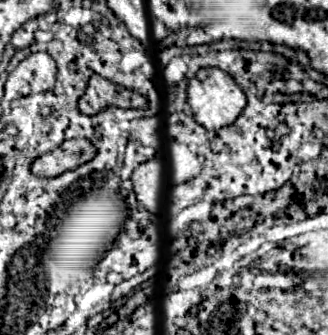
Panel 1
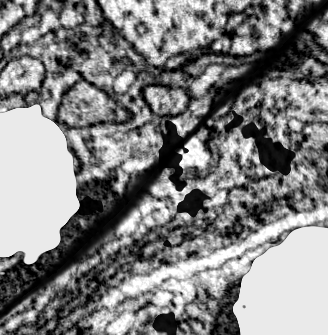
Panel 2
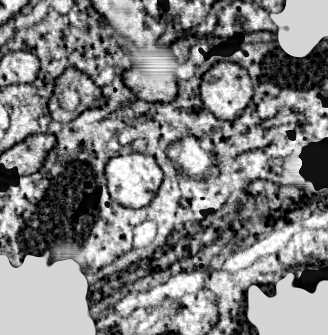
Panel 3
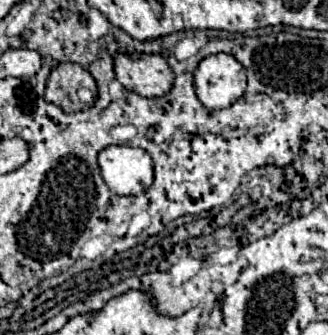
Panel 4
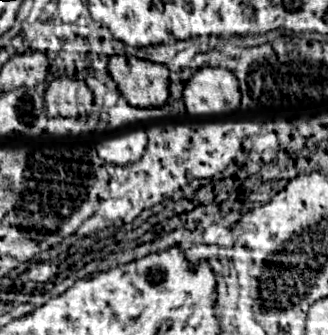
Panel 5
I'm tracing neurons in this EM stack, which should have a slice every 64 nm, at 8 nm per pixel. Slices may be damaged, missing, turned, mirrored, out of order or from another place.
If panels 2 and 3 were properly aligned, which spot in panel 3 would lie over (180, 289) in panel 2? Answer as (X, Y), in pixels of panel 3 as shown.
(196, 305)

